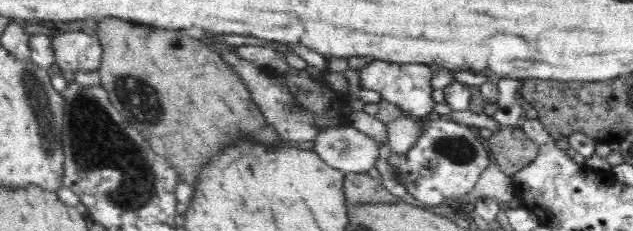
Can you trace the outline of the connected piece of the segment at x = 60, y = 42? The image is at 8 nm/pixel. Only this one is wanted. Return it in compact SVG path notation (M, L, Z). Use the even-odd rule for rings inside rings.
M81 29L70 32L58 32L51 39L56 65L75 75L78 71L99 71L103 49L96 34L85 33Z

